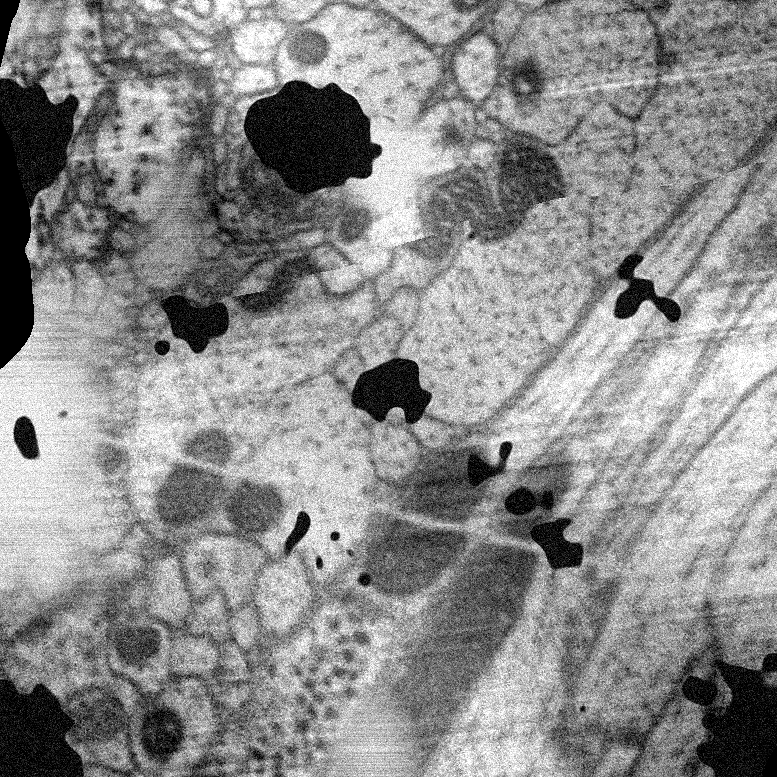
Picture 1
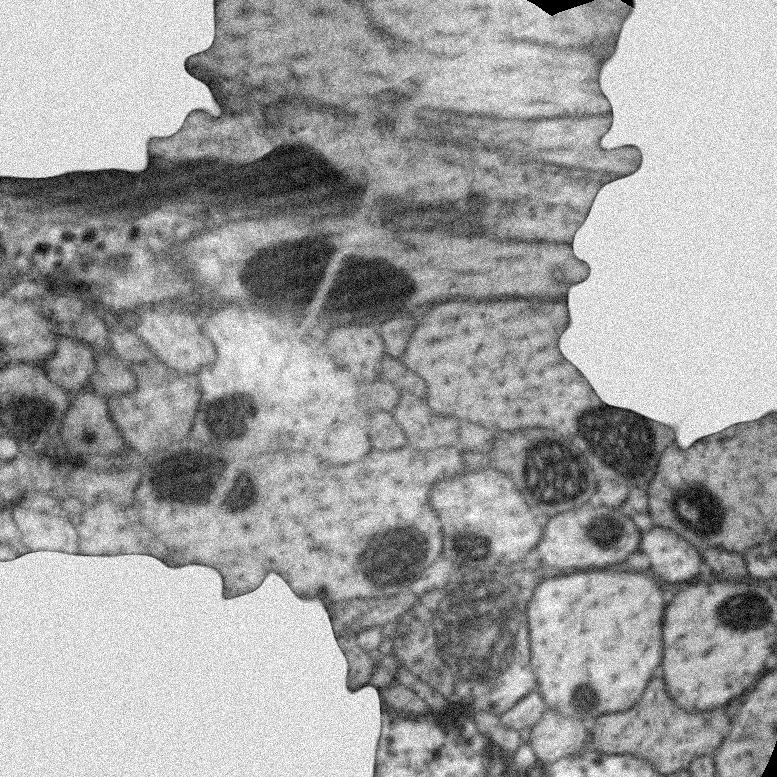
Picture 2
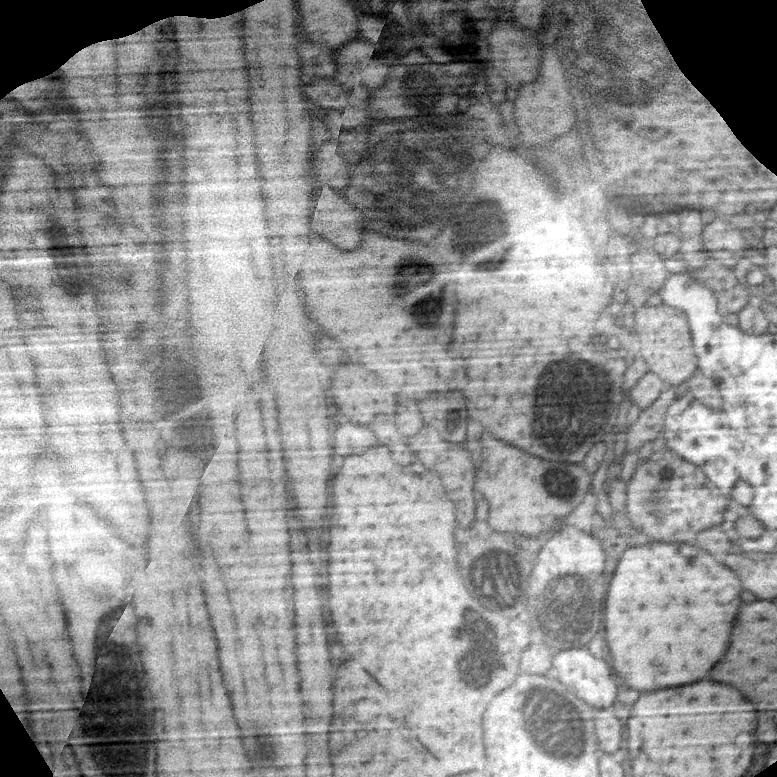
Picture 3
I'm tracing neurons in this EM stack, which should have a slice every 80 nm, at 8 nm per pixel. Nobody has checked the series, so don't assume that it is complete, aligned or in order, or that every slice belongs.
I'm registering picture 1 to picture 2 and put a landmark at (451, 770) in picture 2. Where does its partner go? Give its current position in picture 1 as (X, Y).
(170, 97)

